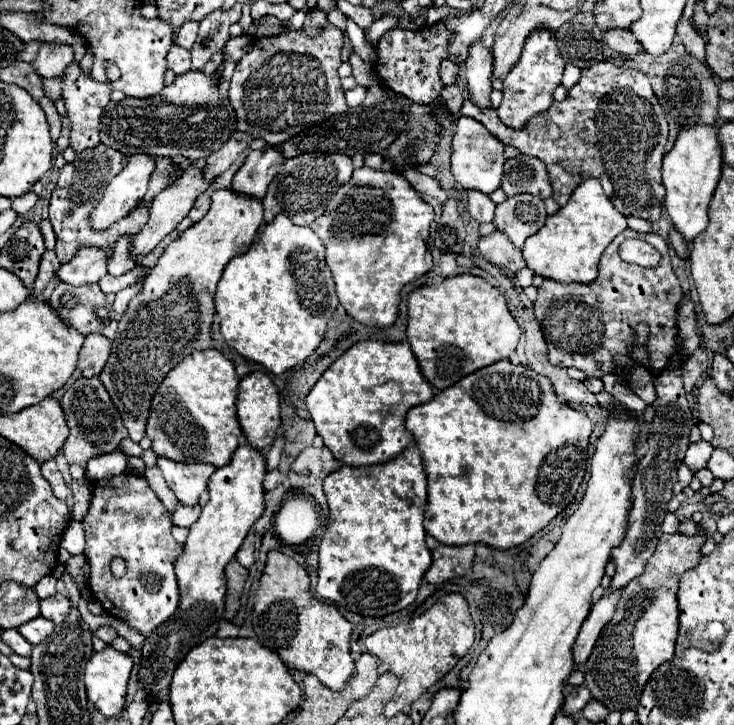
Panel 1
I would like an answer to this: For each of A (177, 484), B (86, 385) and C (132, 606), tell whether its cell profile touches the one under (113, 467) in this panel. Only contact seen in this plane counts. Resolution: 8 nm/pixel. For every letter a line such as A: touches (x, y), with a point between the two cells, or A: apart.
A: apart
B: touches (100, 455)
C: touches (109, 476)

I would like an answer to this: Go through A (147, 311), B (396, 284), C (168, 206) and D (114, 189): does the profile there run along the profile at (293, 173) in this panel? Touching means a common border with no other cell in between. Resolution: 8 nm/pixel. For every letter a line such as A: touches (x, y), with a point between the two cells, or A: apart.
A: touches (262, 211)
B: touches (333, 196)
C: apart
D: apart

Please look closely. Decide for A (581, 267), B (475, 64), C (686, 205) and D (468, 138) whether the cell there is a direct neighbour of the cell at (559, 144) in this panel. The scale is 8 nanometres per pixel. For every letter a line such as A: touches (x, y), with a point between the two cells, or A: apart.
A: touches (602, 190)
B: touches (479, 106)
C: touches (661, 180)
D: touches (485, 127)

